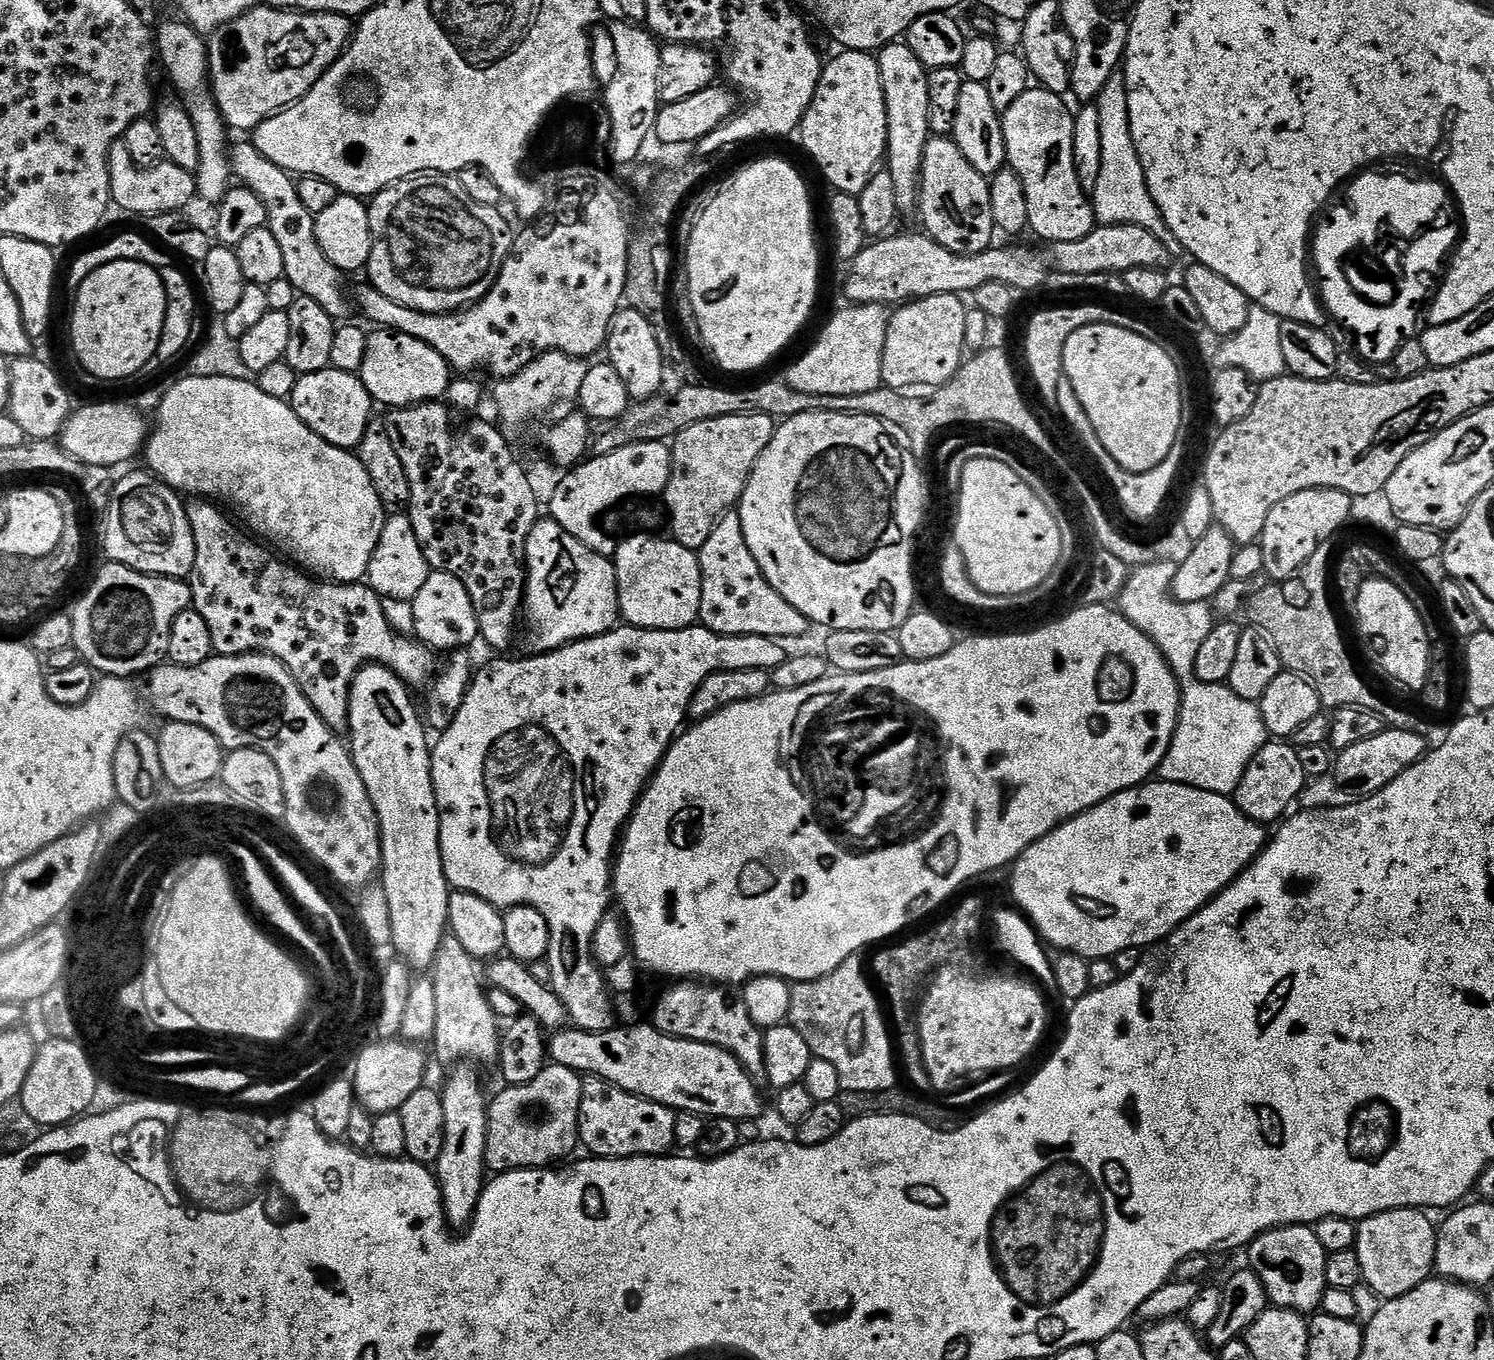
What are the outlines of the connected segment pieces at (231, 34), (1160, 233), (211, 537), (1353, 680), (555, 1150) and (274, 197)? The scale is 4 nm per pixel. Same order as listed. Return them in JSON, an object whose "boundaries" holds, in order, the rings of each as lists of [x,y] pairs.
{"boundaries":[[[[257,6],[250,9],[246,14],[242,14],[234,22],[223,24],[222,27],[211,33],[207,37],[208,46],[208,75],[210,77],[210,91],[216,98],[216,105],[220,108],[220,113],[224,115],[225,125],[229,129],[237,128],[245,134],[251,133],[260,123],[268,116],[273,116],[275,112],[280,112],[284,108],[288,108],[294,102],[298,102],[303,98],[309,90],[318,82],[318,78],[322,78],[322,74],[329,68],[333,62],[339,58],[340,53],[348,47],[350,37],[354,32],[354,24],[349,17],[339,16],[337,12],[289,12],[286,8],[269,8],[267,6]]],[[[1123,75],[1112,76],[1110,82],[1102,86],[1100,95],[1094,101],[1094,107],[1098,110],[1098,119],[1102,126],[1102,174],[1098,174],[1098,186],[1094,186],[1090,194],[1097,225],[1142,226],[1142,230],[1150,230],[1154,238],[1159,238],[1166,245],[1172,257],[1179,257],[1182,249],[1178,238],[1170,234],[1170,226],[1166,226],[1146,186],[1146,174],[1142,170],[1142,162],[1138,158],[1138,150],[1130,134],[1130,105],[1126,103]]],[[[204,498],[193,501],[193,504],[187,505],[196,547],[196,561],[190,577],[192,608],[202,614],[202,618],[206,618],[206,626],[210,626],[215,655],[245,656],[248,652],[265,652],[267,656],[278,658],[278,662],[290,670],[310,706],[318,710],[322,722],[337,730],[347,729],[348,693],[352,690],[352,680],[367,665],[380,664],[383,668],[389,668],[412,690],[431,685],[438,671],[437,653],[411,635],[399,636],[384,613],[385,601],[367,583],[338,584],[313,578],[299,567],[285,562],[263,543],[247,535],[239,536],[235,526],[219,512],[221,509],[215,503]]],[[[1332,540],[1322,542],[1291,582],[1269,582],[1266,590],[1258,590],[1258,594],[1254,594],[1254,598],[1246,605],[1246,616],[1274,642],[1281,665],[1289,672],[1297,672],[1316,687],[1320,703],[1325,709],[1335,710],[1353,704],[1374,710],[1384,717],[1385,725],[1423,736],[1432,748],[1442,746],[1442,742],[1446,742],[1448,737],[1447,723],[1435,724],[1434,721],[1427,720],[1432,719],[1427,715],[1424,717],[1416,712],[1407,712],[1396,704],[1384,704],[1383,698],[1378,693],[1371,692],[1367,682],[1356,673],[1356,664],[1344,645],[1336,612],[1328,601],[1330,565],[1334,560],[1333,546]]],[[[549,1063],[534,1082],[508,1086],[503,1089],[505,1092],[493,1095],[488,1105],[485,1165],[499,1174],[513,1172],[515,1168],[546,1168],[567,1161],[567,1156],[578,1148],[578,1110],[582,1106],[583,1085],[581,1073]]],[[[250,142],[231,145],[230,163],[233,177],[243,187],[254,190],[254,194],[258,194],[266,206],[266,226],[282,249],[284,279],[296,287],[299,295],[314,298],[314,302],[318,302],[318,306],[322,306],[322,310],[326,310],[333,320],[343,321],[347,317],[344,315],[348,312],[348,304],[350,308],[350,292],[344,289],[346,276],[330,262],[330,258],[326,258],[326,254],[322,254],[316,237],[316,218],[310,214],[310,210],[306,210],[306,206],[302,206],[296,180],[286,170],[274,166],[274,162],[270,162],[270,158],[266,158],[266,154],[262,154],[262,150]]]]}

